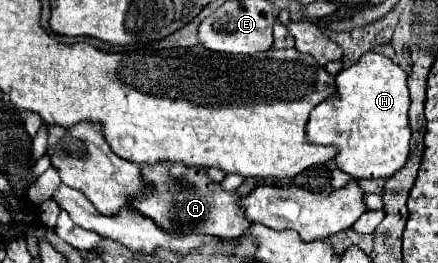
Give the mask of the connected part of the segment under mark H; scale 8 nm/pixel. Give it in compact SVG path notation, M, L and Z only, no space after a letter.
M368 52L350 68L336 76L338 98L320 102L308 120L308 140L312 144L338 146L336 164L352 178L390 178L408 160L410 152L410 96L406 86L408 74L390 58Z

